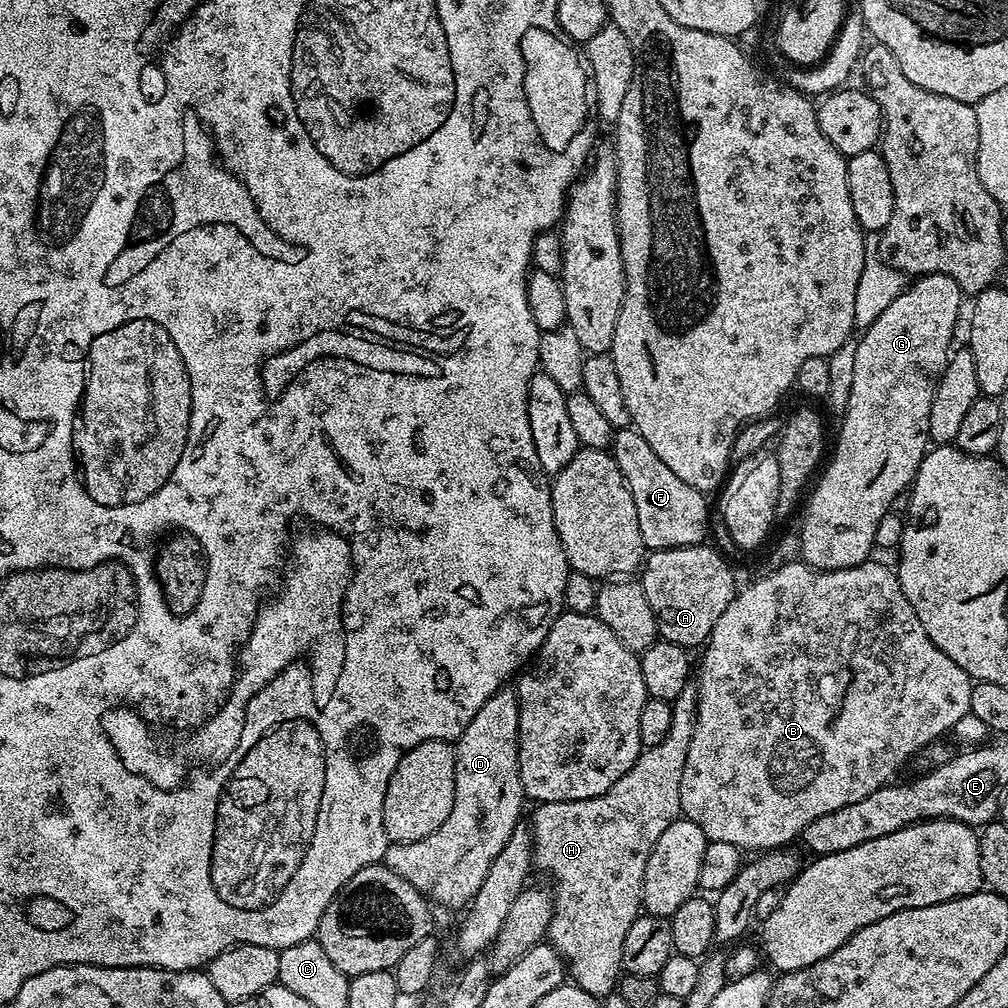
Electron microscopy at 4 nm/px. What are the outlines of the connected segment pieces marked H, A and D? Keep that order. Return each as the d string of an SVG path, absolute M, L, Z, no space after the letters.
M695 687L684 688L671 705L674 722L670 722L670 734L666 734L658 746L644 748L631 770L622 774L606 794L589 800L541 803L530 823L533 865L544 872L552 872L552 880L556 883L556 900L554 896L550 904L547 939L566 961L571 983L597 998L607 997L617 987L622 972L622 941L626 938L626 930L630 930L642 912L640 892L644 889L646 862L666 826L673 824L681 815L682 770L686 766L686 754L690 750L696 721Z
M708 542L681 548L658 548L647 553L638 582L646 590L650 610L654 610L659 639L689 650L699 649L707 641L718 618L722 618L738 591L731 566L723 553Z
M501 690L495 692L490 698L486 698L486 702L482 702L482 706L478 710L478 714L474 714L474 718L470 718L470 722L466 726L466 730L455 741L456 754L456 777L454 778L454 802L453 809L450 810L449 817L432 834L422 838L420 841L410 841L409 844L389 843L384 849L384 859L382 861L385 868L389 868L394 874L398 874L398 878L402 878L406 882L410 882L410 886L414 886L427 898L433 905L441 904L444 908L460 908L471 904L472 900L478 894L478 890L482 886L482 882L486 878L486 874L490 870L490 862L494 862L494 858L498 858L498 854L502 850L502 846L506 846L506 842L510 838L510 834L521 823L520 811L526 805L526 797L524 787L520 781L520 763L518 762L518 722L520 721L520 703L516 700L515 691Z

